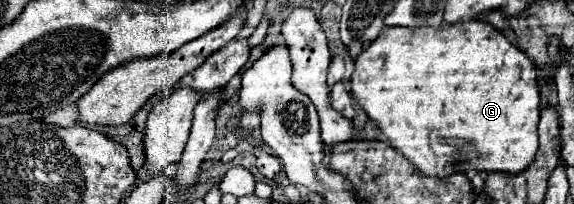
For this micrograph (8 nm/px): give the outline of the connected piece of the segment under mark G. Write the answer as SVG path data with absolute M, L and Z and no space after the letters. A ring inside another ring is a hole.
M460 21L442 29L384 27L380 37L370 41L370 45L364 45L362 53L354 59L350 93L366 115L378 125L388 143L428 177L444 179L452 173L468 169L520 173L534 161L540 119L536 65L490 23ZM438 137L464 138L480 149L482 157L468 161L468 151L450 145L446 145L448 153L438 157L432 153L432 143Z

